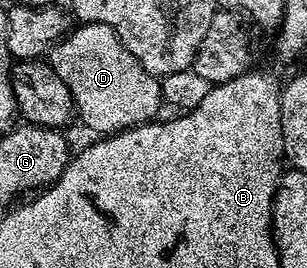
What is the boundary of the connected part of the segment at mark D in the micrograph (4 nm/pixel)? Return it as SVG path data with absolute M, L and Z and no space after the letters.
M80 23L46 54L46 60L62 83L70 87L75 116L96 135L111 135L133 125L145 125L162 109L160 78L155 77L106 27L106 23Z

